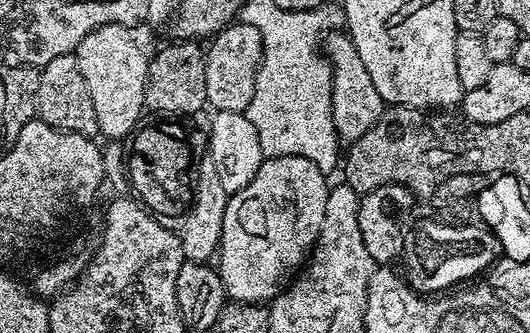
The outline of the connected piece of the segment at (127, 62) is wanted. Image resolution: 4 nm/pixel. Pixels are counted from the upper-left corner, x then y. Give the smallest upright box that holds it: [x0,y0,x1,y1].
[76,23,148,139]

